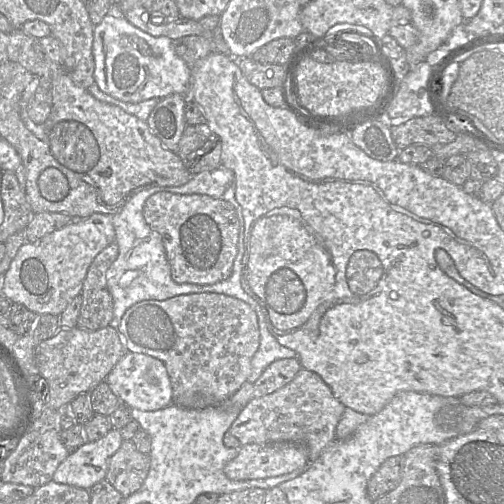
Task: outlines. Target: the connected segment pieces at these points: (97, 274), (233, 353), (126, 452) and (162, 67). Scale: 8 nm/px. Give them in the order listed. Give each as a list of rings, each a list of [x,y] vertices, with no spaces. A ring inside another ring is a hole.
[[[116,242],[103,249],[91,263],[82,288],[77,327],[99,330],[113,324],[113,299],[108,290],[107,271],[119,253]]]
[[[213,292],[140,301],[125,312],[118,330],[125,340],[127,351],[148,354],[165,364],[172,386],[172,403],[194,409],[224,403],[248,381],[251,359],[260,340],[258,317],[254,309],[238,298]]]
[[[124,440],[109,459],[105,479],[126,498],[144,482],[150,468],[149,454],[140,452],[132,440]]]
[[[119,4],[111,5],[109,13],[94,26],[94,81],[101,91],[123,102],[138,103],[172,93],[189,97],[191,66],[175,53],[172,41],[137,28],[120,12]]]

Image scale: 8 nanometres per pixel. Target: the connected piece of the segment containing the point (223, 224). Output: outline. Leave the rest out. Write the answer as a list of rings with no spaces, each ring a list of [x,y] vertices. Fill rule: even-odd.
[[[159,191],[146,200],[143,216],[162,238],[171,277],[176,283],[210,285],[230,277],[239,240],[238,218],[231,203],[207,195]]]

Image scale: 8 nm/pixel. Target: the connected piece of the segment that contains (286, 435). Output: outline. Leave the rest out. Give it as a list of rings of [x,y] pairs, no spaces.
[[[301,368],[294,379],[275,392],[252,398],[241,410],[229,431],[242,445],[298,443],[306,447],[314,462],[336,440],[336,428],[345,406],[334,396],[322,378]]]

